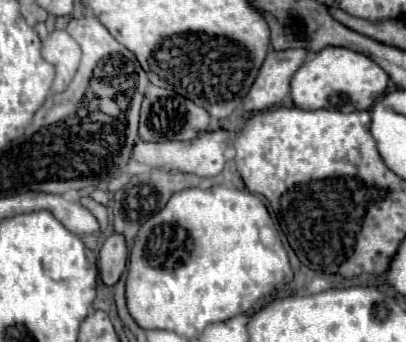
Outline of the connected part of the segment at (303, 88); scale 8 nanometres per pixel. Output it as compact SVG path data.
M327 46L309 58L291 78L291 100L301 110L337 110L355 112L369 110L385 92L389 76L367 56L349 48Z

